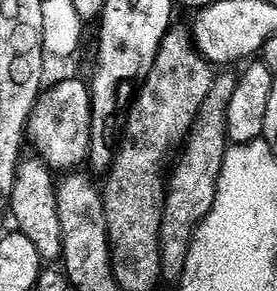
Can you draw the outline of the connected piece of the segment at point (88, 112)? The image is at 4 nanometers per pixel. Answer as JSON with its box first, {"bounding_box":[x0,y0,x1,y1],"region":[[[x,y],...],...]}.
{"bounding_box":[27,80,93,174],"region":[[[61,80],[58,84],[50,83],[42,91],[41,97],[37,99],[35,110],[29,119],[27,129],[27,140],[38,157],[44,159],[50,168],[58,173],[65,174],[70,170],[77,170],[81,163],[88,161],[91,156],[91,143],[93,140],[93,97],[88,83],[81,80]]]}

